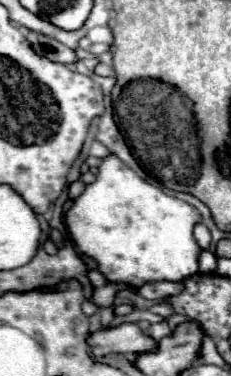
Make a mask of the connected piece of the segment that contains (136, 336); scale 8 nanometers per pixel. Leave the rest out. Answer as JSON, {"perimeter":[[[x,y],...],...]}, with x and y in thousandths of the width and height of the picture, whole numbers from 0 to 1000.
{"perimeter":[[[519,862],[494,872],[407,883],[390,888],[381,915],[416,952],[459,941],[606,947],[606,941],[684,931],[684,910],[658,894],[623,888],[597,862]]]}

